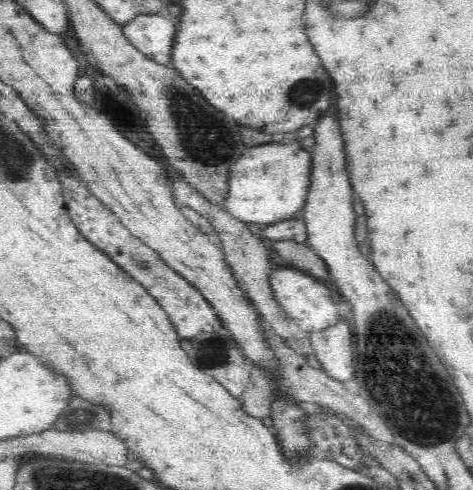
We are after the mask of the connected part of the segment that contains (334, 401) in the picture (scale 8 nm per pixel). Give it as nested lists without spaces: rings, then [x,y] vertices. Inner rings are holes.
[[[263,322],[260,325],[264,330],[264,338],[268,342],[268,348],[274,352],[278,365],[276,365],[276,369],[270,369],[270,371],[255,366],[251,369],[251,385],[247,387],[242,396],[238,397],[242,402],[242,409],[244,409],[246,415],[256,419],[269,416],[272,409],[272,400],[275,400],[274,395],[284,394],[286,398],[290,398],[295,402],[317,403],[318,405],[330,407],[330,409],[340,414],[344,413],[346,417],[361,425],[368,434],[371,434],[374,440],[395,444],[394,436],[384,420],[368,405],[368,402],[361,395],[350,393],[348,389],[344,388],[342,382],[332,379],[324,369],[312,368],[308,365],[304,355],[296,353],[271,327]]]

